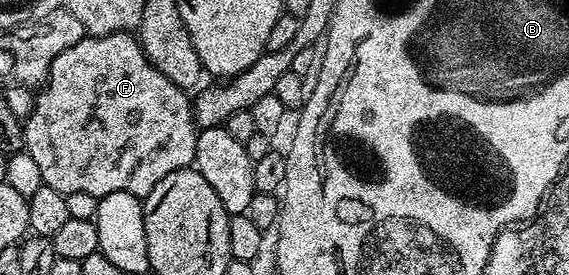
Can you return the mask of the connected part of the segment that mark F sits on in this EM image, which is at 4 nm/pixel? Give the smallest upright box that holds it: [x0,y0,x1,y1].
[23,32,199,198]

